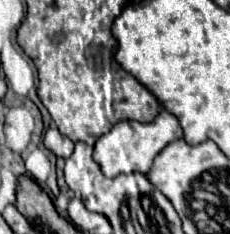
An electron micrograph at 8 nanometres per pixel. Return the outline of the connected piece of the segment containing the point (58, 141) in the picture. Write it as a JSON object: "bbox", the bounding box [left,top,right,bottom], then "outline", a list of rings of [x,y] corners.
{"bbox":[43,126,73,158],"outline":[[[49,126],[49,130],[47,130],[45,136],[43,136],[43,144],[45,144],[45,148],[49,148],[55,156],[61,156],[61,158],[71,156],[71,152],[73,152],[73,142],[71,142],[67,136],[63,136],[63,134],[57,130],[57,126]]]}

